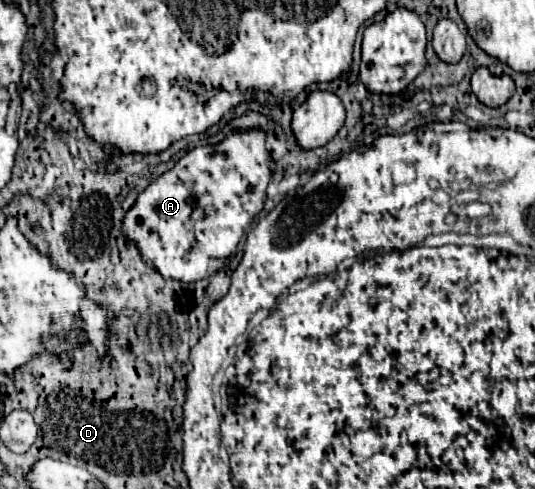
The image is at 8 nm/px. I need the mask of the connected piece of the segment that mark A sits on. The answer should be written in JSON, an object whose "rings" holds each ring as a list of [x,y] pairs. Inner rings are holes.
{"rings":[[[262,131],[234,133],[212,147],[196,147],[188,151],[170,171],[152,181],[124,215],[124,235],[136,243],[144,263],[154,267],[162,277],[194,283],[214,275],[230,257],[236,255],[238,241],[254,217],[262,211],[266,187],[270,183],[270,151],[266,149],[266,135]],[[194,209],[202,209],[202,219],[192,221]]]}

